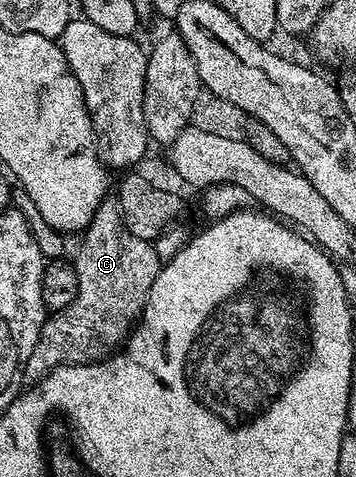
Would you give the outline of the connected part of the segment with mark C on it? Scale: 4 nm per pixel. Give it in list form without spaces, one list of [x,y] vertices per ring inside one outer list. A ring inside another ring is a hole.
[[[105,198],[100,204],[82,238],[80,252],[74,258],[78,297],[70,301],[65,311],[51,312],[45,318],[38,345],[34,345],[24,370],[29,384],[39,383],[48,372],[66,363],[98,363],[113,354],[139,320],[160,272],[162,260],[155,246],[130,233],[115,198]]]

